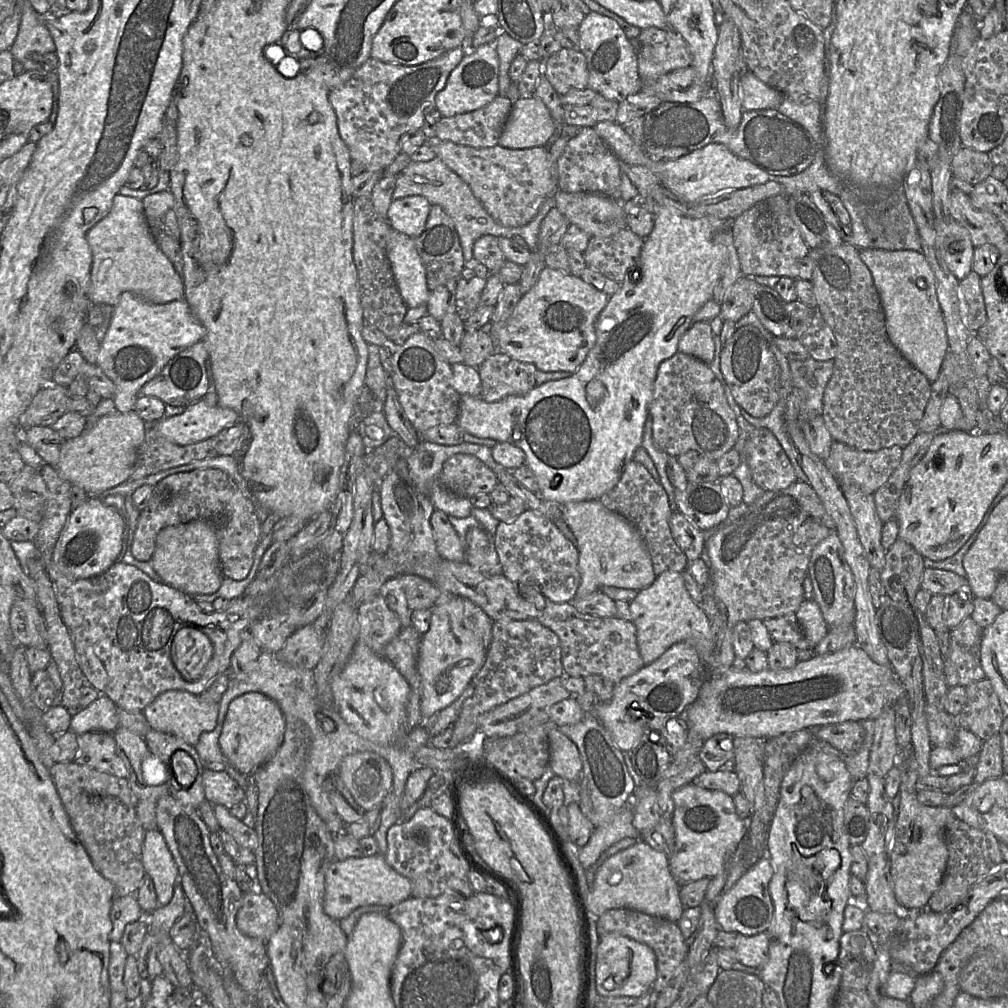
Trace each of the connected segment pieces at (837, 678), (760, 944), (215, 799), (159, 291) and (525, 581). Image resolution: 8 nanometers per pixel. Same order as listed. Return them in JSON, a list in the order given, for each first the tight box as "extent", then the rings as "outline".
[{"extent":[683,644,904,741],"outline":[[[854,644],[831,654],[813,655],[811,659],[797,662],[790,669],[767,668],[751,672],[746,668],[738,670],[730,667],[710,684],[706,671],[706,680],[698,697],[686,708],[683,718],[688,727],[695,729],[704,741],[716,734],[770,739],[801,729],[816,729],[847,721],[875,720],[887,704],[894,705],[904,694],[904,686],[892,667],[876,664],[864,650]]]},{"extent":[734,932,769,970],"outline":[[[766,932],[752,936],[738,934],[734,950],[739,963],[760,970],[769,960],[769,936]]]},{"extent":[202,769,246,810],"outline":[[[204,769],[202,781],[205,797],[213,805],[220,804],[230,810],[245,801],[246,790],[226,771]]]},{"extent":[86,193,184,305],"outline":[[[117,193],[109,213],[87,231],[86,238],[92,252],[87,286],[91,303],[115,305],[125,291],[155,304],[184,298],[182,276],[156,243],[140,199]]]},{"extent":[495,509,581,603],"outline":[[[526,509],[511,521],[499,522],[495,533],[495,547],[503,575],[514,584],[535,587],[556,603],[570,602],[575,598],[581,581],[577,547],[539,512]]]}]

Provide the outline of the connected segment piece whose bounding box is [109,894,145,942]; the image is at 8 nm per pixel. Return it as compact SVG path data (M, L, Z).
M135 894L114 897L110 909L112 929L109 940L118 942L121 940L125 926L129 923L144 918L144 912L140 908Z

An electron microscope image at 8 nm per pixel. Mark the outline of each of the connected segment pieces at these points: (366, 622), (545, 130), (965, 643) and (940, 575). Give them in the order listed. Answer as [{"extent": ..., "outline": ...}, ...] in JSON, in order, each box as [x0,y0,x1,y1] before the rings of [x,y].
[{"extent":[357,594,401,655],"outline":[[[380,594],[361,604],[357,609],[359,641],[374,653],[381,655],[385,646],[401,630],[399,617],[388,607]]]},{"extent":[498,97,556,149],"outline":[[[520,97],[512,105],[498,144],[510,149],[549,146],[556,135],[556,125],[541,99]]]},{"extent":[944,617,986,687],"outline":[[[971,617],[950,631],[949,650],[944,658],[944,673],[949,687],[968,686],[986,679],[981,665],[983,628]]]},{"extent":[921,568,975,599],"outline":[[[925,568],[921,580],[921,588],[931,595],[957,594],[962,599],[973,599],[975,597],[967,577],[947,570]]]}]

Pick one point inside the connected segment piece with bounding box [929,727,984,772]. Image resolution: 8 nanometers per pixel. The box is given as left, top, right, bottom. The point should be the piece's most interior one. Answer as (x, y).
(967, 745)

